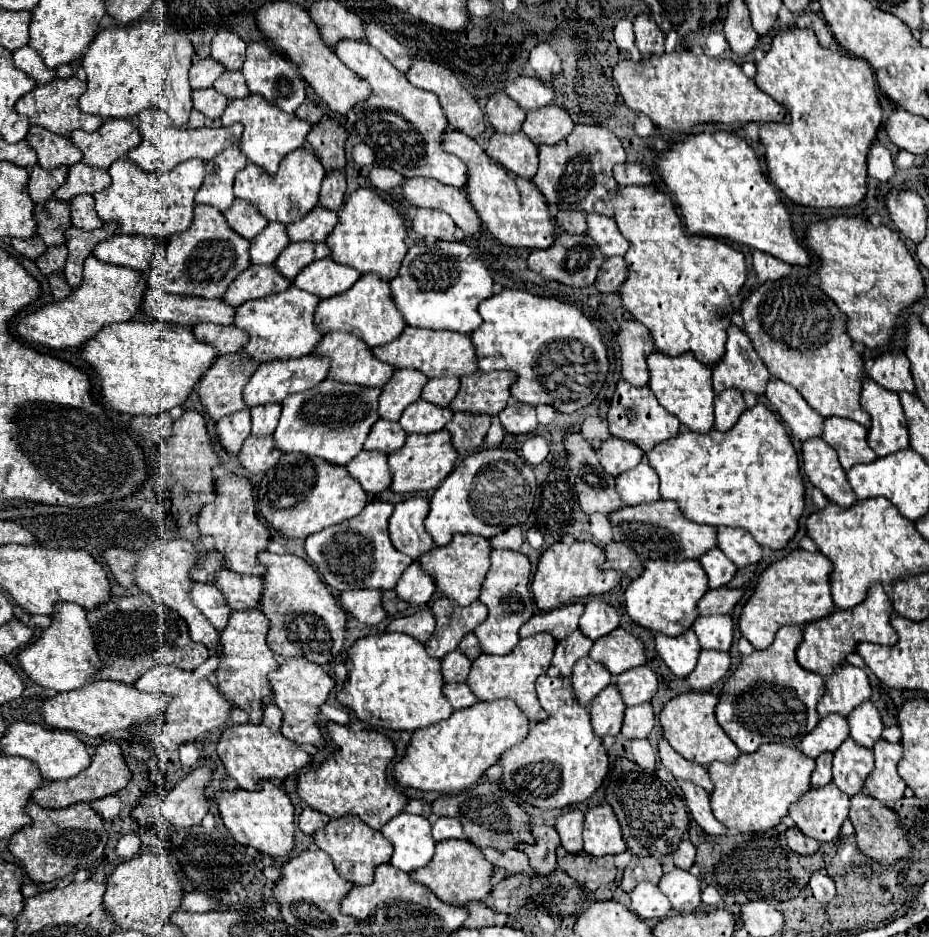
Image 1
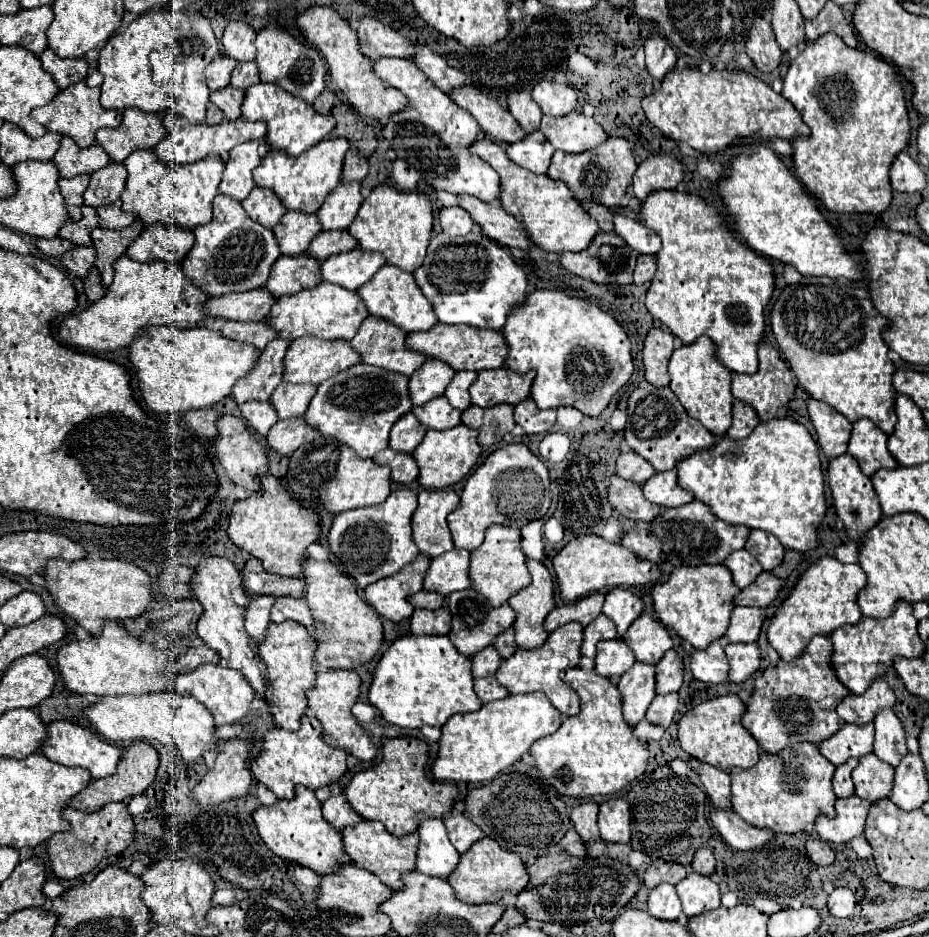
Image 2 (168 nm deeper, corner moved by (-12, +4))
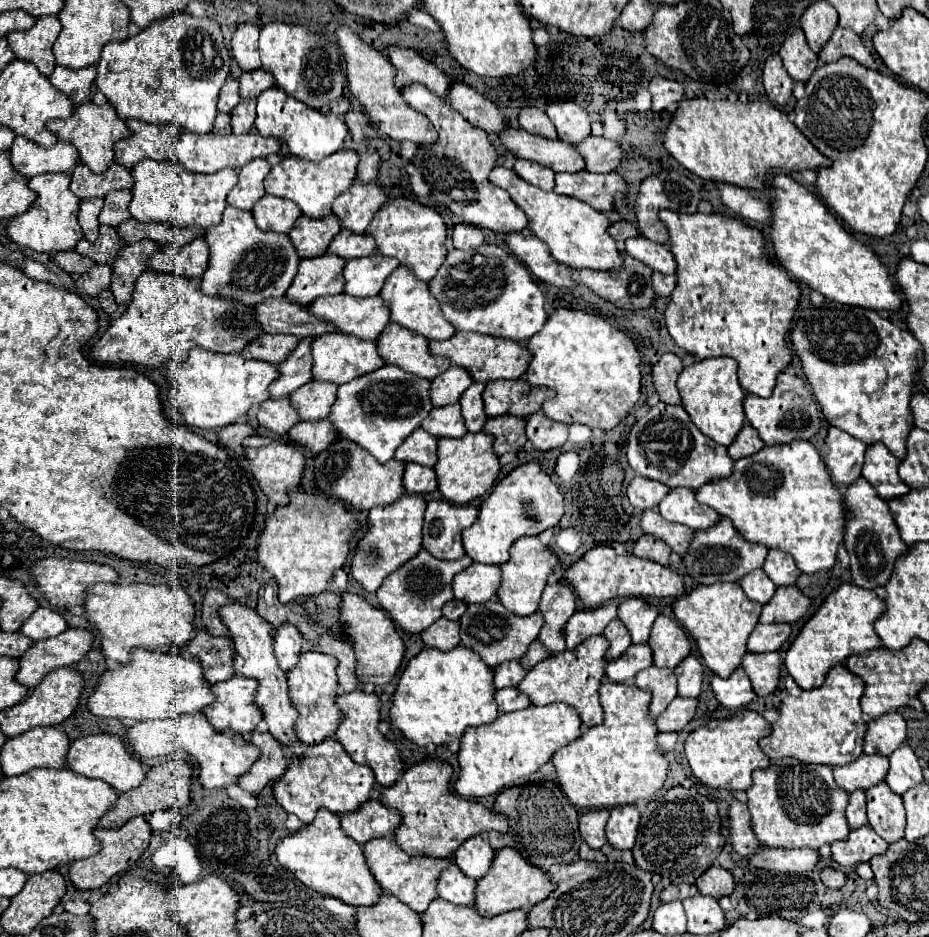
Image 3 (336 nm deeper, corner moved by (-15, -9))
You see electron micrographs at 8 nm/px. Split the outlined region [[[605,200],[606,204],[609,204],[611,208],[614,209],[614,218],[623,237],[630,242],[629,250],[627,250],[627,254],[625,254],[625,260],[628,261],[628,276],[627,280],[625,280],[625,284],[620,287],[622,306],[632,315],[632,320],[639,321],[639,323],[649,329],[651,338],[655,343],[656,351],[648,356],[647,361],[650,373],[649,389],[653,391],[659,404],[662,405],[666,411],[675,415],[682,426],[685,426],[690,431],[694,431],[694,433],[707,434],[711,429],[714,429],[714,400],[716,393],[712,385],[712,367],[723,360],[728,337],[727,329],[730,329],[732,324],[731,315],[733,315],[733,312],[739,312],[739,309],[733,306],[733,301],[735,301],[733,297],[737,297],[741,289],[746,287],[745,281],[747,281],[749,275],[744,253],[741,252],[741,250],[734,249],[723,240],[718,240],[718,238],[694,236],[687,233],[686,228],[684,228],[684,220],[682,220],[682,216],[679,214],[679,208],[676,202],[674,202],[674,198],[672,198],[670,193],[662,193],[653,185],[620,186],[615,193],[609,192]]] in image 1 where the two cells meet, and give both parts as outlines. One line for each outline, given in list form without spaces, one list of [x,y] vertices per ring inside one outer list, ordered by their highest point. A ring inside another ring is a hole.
[[[653,185],[620,186],[615,193],[609,192],[605,200],[614,209],[614,218],[623,237],[630,242],[625,254],[628,276],[620,287],[624,309],[632,315],[632,320],[639,321],[649,329],[659,352],[670,356],[691,352],[697,361],[708,367],[720,363],[726,352],[731,315],[739,312],[733,306],[733,297],[737,297],[741,289],[746,287],[745,281],[749,275],[744,253],[718,238],[687,233],[674,198]]]
[[[656,350],[648,356],[649,389],[666,411],[679,419],[682,426],[698,434],[707,434],[714,429],[714,400],[712,367],[700,363],[691,352],[670,356]]]

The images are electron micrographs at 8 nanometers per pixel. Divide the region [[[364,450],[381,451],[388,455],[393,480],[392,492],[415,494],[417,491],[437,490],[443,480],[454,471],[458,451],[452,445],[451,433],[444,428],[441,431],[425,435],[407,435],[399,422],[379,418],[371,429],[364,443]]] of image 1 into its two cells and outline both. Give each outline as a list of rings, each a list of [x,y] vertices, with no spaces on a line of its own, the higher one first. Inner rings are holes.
[[[379,418],[371,429],[364,443],[364,450],[381,451],[389,454],[399,451],[405,445],[407,433],[402,429],[399,422],[388,421]]]
[[[444,428],[429,435],[407,435],[403,448],[388,456],[393,475],[391,491],[399,494],[415,494],[417,491],[437,490],[441,482],[456,468],[457,454],[458,451],[452,445],[451,433]]]

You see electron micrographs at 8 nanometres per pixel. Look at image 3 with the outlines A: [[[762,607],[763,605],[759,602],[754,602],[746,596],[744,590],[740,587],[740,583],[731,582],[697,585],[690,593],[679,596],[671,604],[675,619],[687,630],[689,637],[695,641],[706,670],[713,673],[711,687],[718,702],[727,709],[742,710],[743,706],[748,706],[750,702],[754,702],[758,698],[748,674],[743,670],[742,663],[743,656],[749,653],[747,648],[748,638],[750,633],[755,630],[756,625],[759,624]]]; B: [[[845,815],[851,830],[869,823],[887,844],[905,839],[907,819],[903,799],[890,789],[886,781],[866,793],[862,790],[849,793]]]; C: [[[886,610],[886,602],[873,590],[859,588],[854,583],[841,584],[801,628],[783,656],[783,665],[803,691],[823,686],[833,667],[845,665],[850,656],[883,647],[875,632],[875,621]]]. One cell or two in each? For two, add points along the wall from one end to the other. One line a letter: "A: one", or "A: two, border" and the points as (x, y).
A: two, border (742, 669), (736, 669), (729, 677), (725, 678), (713, 675)
B: two, border (865, 793), (866, 808), (868, 822)
C: one

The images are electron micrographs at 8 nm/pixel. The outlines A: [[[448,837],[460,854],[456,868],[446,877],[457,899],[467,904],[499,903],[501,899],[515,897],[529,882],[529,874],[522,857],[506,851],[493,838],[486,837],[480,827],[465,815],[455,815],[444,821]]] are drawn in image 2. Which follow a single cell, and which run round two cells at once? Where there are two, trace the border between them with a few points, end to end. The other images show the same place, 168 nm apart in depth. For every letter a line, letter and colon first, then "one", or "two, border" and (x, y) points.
A: two, border (485, 836), (477, 840), (466, 851), (459, 853)

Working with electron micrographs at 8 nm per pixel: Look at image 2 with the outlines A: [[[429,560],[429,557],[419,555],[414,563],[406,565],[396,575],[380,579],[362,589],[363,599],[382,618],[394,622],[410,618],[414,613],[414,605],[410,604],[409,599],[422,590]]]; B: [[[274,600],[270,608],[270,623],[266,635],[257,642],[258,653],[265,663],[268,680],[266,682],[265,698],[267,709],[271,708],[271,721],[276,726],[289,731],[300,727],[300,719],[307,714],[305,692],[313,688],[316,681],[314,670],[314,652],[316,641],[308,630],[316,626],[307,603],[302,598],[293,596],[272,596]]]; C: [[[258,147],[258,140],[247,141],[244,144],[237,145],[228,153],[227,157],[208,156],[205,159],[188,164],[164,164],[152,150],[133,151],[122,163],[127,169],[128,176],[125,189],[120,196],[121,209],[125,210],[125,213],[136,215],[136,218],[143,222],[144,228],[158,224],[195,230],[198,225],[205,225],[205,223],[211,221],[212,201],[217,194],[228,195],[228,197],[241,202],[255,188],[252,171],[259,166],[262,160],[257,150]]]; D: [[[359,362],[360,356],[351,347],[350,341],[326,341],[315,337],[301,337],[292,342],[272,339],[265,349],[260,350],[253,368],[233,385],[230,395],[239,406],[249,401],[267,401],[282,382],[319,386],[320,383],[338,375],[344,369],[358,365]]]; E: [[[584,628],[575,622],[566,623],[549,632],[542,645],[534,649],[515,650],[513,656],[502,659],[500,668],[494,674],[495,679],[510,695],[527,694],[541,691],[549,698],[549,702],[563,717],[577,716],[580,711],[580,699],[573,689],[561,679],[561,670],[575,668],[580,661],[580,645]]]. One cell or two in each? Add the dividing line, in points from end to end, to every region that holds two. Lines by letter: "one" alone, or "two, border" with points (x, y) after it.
A: one
B: two, border (270, 622), (291, 619), (307, 630)
C: two, border (225, 157), (224, 169), (217, 188), (220, 193)
D: two, border (290, 342), (282, 358), (282, 381)
E: one

